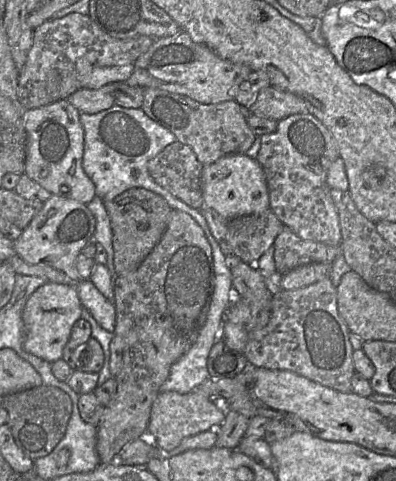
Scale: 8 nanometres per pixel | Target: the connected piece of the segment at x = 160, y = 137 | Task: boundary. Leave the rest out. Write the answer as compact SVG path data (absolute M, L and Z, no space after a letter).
M116 104L95 114L80 113L79 119L84 130L82 165L96 189L96 196L86 205L95 218L93 239L103 246L107 256L113 256L113 246L111 223L105 203L112 202L122 192L135 187L159 194L173 210L190 215L202 228L212 247L221 247L213 237L202 211L173 196L158 185L148 172L148 162L166 146L177 141L172 132L149 118L141 108L125 108Z

